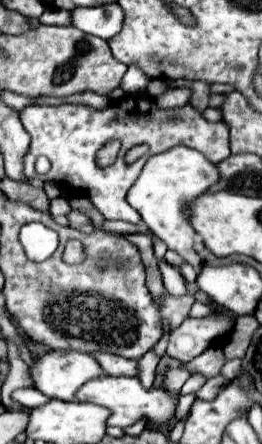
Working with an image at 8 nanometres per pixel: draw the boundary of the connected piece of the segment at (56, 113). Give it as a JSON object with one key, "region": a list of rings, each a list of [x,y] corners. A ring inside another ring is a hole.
{"region":[[[125,96],[117,102],[111,102],[111,106],[107,106],[105,110],[93,110],[89,106],[77,106],[77,104],[61,104],[61,106],[35,104],[21,110],[21,122],[31,136],[31,150],[25,158],[25,176],[39,178],[43,182],[53,180],[67,190],[71,188],[77,190],[79,194],[87,194],[107,220],[125,220],[131,224],[139,224],[141,216],[133,206],[129,206],[125,196],[131,184],[135,184],[137,174],[141,172],[149,156],[161,154],[173,146],[195,148],[201,154],[205,154],[211,162],[221,162],[231,154],[229,130],[223,122],[215,124],[207,122],[201,116],[201,112],[197,112],[189,104],[185,104],[183,108],[159,110],[153,98],[147,96]],[[109,140],[119,140],[121,152],[111,166],[99,168],[95,164],[95,154]],[[137,144],[147,144],[149,154],[139,158],[135,164],[125,164],[123,158],[127,150]],[[39,156],[47,156],[51,160],[51,170],[47,174],[35,172],[35,160]]]}

